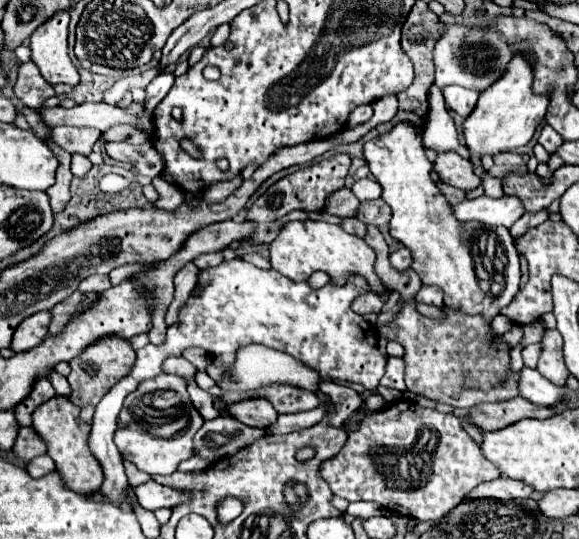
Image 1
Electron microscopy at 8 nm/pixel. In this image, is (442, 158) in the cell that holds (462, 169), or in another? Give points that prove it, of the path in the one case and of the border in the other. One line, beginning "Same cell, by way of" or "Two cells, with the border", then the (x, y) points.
Same cell, by way of (455, 159)

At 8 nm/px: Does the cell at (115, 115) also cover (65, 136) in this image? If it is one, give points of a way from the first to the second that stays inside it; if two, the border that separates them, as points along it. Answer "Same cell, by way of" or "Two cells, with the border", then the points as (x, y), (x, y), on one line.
Two cells, with the border (52, 128), (61, 125), (68, 125), (71, 127), (95, 128), (99, 129), (99, 131), (102, 132)

